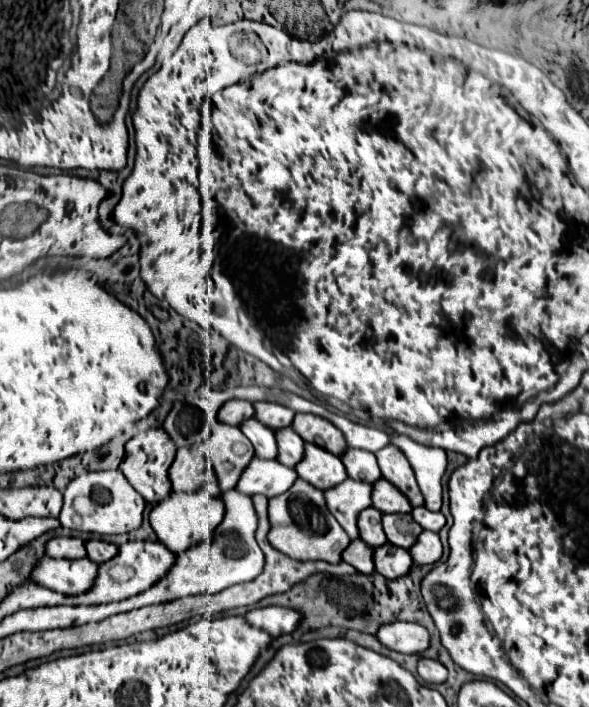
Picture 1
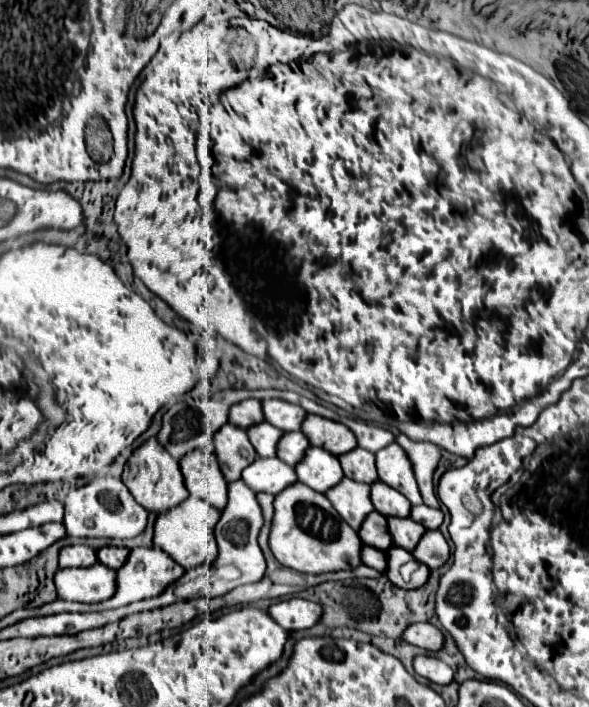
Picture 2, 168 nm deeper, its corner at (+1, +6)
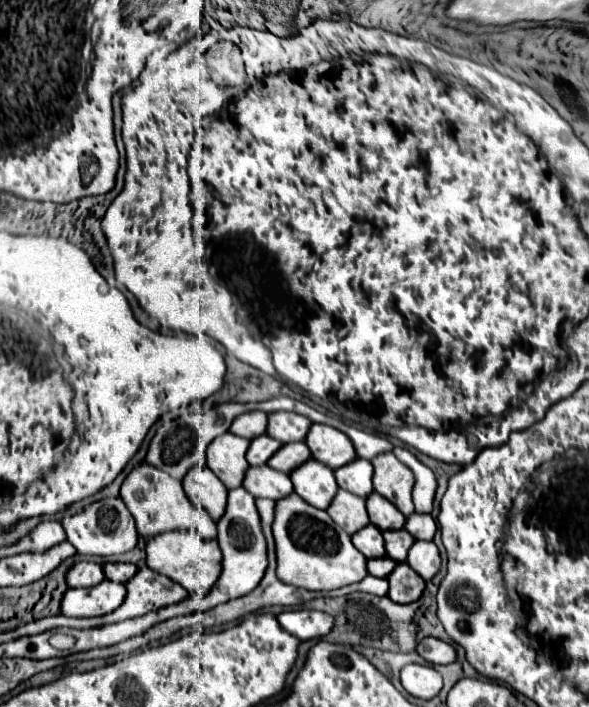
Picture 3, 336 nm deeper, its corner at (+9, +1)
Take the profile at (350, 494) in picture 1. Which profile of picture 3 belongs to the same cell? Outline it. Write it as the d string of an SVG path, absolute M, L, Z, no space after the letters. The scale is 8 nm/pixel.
M338 489L336 497L332 499L332 503L326 511L334 519L334 523L338 523L344 531L354 535L354 531L358 531L360 527L366 527L366 523L368 523L368 513L366 513L364 501L366 499L362 499L354 493Z

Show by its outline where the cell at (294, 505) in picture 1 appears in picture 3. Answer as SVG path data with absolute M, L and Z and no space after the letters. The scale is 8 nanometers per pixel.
M296 493L276 501L272 531L278 555L276 575L282 583L310 591L330 591L358 583L368 575L366 557L352 545L350 535L338 527L326 511L312 507Z

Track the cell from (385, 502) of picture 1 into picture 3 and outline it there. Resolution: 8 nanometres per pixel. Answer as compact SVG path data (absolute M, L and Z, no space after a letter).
M372 491L366 499L366 507L368 507L368 515L370 515L370 523L374 523L380 531L386 529L402 529L406 517L388 503L386 497L378 495L376 491Z

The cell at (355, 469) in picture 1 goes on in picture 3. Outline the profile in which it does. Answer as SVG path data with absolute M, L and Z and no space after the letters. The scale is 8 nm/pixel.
M354 459L352 463L334 471L336 481L342 489L368 497L372 493L372 465L366 459Z

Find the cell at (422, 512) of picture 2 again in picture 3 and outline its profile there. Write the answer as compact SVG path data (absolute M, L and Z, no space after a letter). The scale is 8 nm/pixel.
M412 513L406 519L404 529L414 535L414 539L424 539L424 541L432 541L434 531L436 531L436 523L430 515L420 515L420 513Z

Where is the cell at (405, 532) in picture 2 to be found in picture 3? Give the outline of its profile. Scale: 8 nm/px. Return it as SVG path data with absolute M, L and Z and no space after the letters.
M392 529L392 531L384 531L384 541L386 541L388 557L394 559L396 563L402 563L406 561L406 555L414 543L414 537L406 529Z

